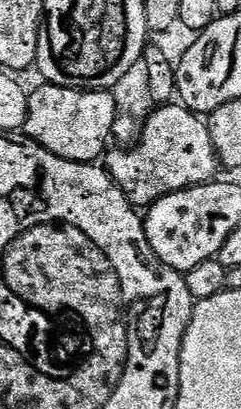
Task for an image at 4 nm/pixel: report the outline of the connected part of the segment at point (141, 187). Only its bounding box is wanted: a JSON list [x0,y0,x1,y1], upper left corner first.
[106,104,218,206]

